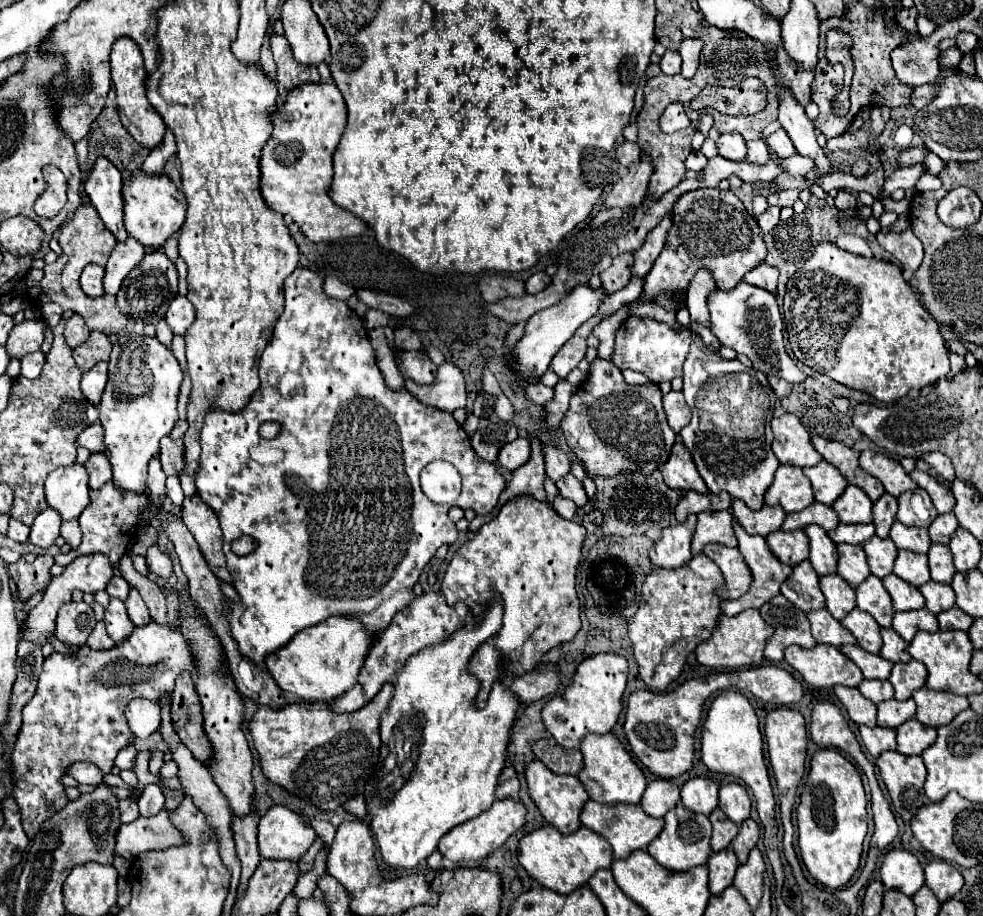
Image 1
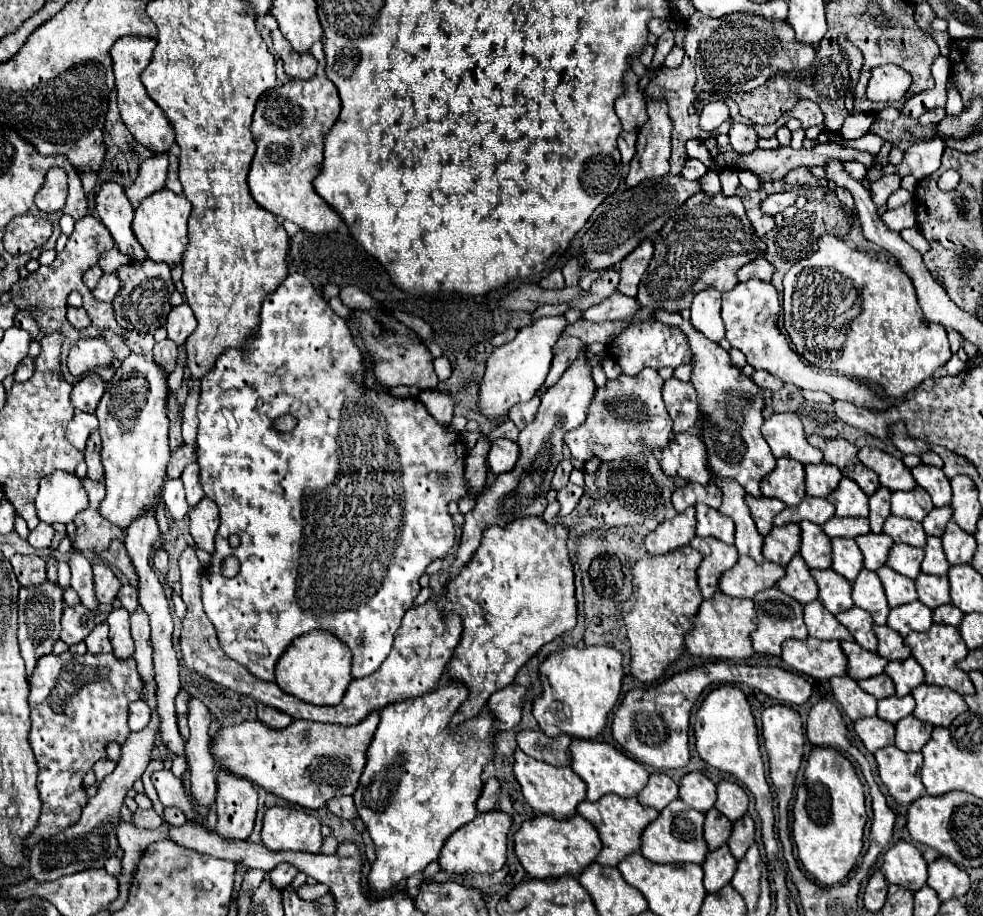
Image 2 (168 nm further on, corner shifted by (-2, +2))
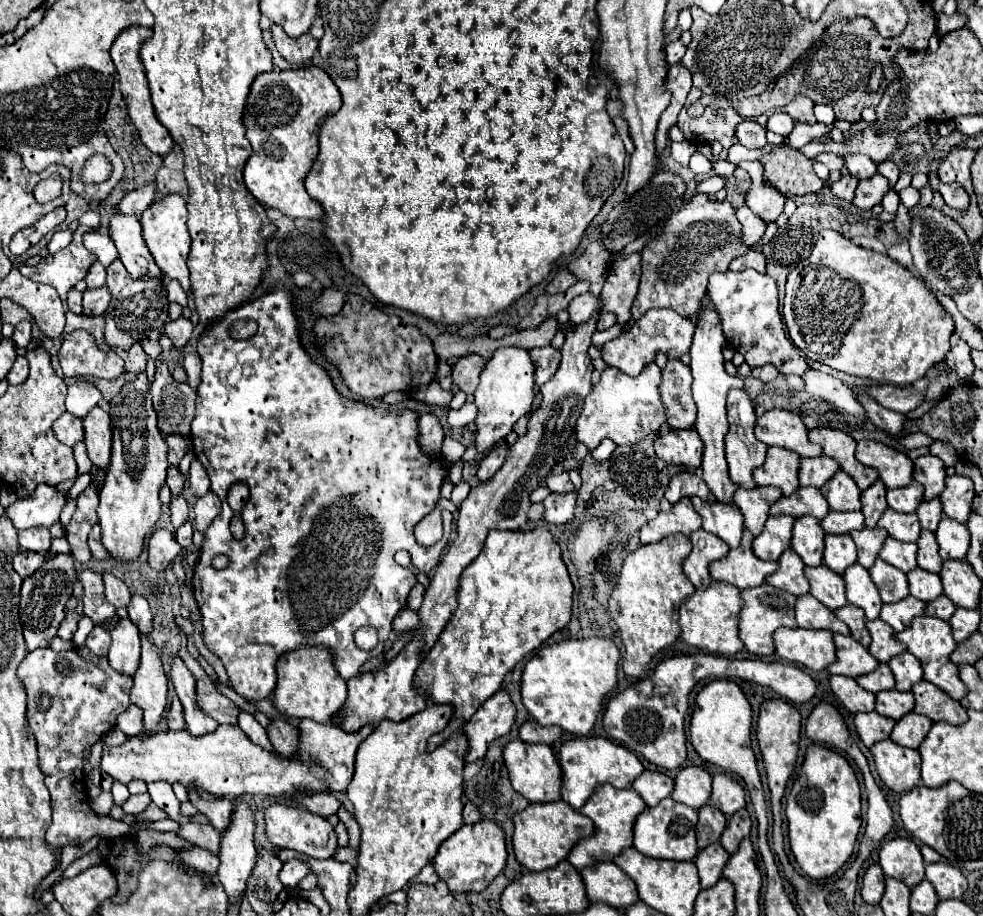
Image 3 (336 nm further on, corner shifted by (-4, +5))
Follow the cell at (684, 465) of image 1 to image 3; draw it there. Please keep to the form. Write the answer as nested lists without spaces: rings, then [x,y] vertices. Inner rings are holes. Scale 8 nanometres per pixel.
[[[672,429],[656,439],[654,449],[656,455],[668,465],[686,465],[698,469],[702,463],[702,443],[696,429]]]

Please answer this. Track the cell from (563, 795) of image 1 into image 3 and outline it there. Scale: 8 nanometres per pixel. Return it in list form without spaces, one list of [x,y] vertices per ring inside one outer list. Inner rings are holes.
[[[520,739],[510,741],[504,747],[504,763],[510,773],[512,787],[524,795],[530,803],[548,803],[548,801],[560,801],[560,785],[562,785],[562,767],[558,763],[558,757],[550,745],[532,745],[524,743]]]

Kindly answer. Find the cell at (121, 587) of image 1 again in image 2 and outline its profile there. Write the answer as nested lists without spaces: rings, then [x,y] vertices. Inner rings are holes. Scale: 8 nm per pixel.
[[[126,584],[120,588],[118,592],[118,600],[122,602],[122,606],[128,610],[128,612],[134,612],[134,608],[138,608],[138,594],[136,594],[136,588]]]

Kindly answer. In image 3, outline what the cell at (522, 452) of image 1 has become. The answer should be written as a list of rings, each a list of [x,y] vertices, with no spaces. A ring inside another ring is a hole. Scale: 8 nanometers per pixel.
[[[498,447],[498,449],[492,449],[482,461],[480,461],[480,467],[478,467],[478,479],[480,481],[488,481],[506,461],[508,457],[508,447]]]

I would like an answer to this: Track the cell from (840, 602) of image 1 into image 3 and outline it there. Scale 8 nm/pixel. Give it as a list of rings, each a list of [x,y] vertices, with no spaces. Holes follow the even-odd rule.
[[[818,565],[818,567],[806,567],[806,577],[810,581],[810,593],[822,603],[826,605],[830,611],[840,609],[848,603],[846,599],[846,583],[842,579],[842,575],[832,573],[826,565]]]

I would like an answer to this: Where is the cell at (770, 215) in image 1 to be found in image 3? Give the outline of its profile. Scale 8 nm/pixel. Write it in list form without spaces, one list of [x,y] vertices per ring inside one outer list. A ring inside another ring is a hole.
[[[742,205],[736,211],[736,215],[738,215],[738,221],[742,223],[742,239],[744,239],[744,243],[748,243],[750,247],[758,245],[762,241],[762,237],[764,237],[766,223],[758,215],[754,215],[746,205]]]

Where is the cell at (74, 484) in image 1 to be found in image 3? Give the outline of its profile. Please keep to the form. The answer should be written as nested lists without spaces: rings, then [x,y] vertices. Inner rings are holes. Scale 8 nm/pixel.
[[[40,483],[32,495],[28,495],[26,499],[18,499],[6,511],[16,529],[28,529],[38,525],[52,527],[60,519],[66,503],[68,491],[58,491],[58,487]]]

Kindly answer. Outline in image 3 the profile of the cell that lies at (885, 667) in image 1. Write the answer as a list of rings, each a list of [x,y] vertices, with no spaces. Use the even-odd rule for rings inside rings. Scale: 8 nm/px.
[[[834,635],[834,643],[836,643],[836,657],[838,661],[832,663],[828,667],[828,673],[832,675],[844,675],[844,677],[860,677],[864,673],[874,671],[880,661],[876,657],[870,655],[870,651],[860,645],[856,639],[852,639],[850,635]]]

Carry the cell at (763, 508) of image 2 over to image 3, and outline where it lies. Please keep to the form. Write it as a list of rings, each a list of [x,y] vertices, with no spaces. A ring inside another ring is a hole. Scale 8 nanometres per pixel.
[[[756,487],[756,489],[740,489],[736,493],[736,505],[744,515],[744,525],[758,537],[764,529],[764,523],[770,517],[770,507],[782,497],[778,487]]]

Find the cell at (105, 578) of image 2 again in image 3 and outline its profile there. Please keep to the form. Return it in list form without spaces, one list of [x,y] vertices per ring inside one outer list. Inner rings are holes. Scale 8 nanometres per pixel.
[[[106,573],[104,575],[104,587],[106,587],[106,599],[114,607],[126,607],[130,603],[130,591],[124,581],[120,581],[116,575]]]

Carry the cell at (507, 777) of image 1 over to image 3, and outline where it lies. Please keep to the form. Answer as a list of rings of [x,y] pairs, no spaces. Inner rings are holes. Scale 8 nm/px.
[[[468,801],[464,805],[464,823],[476,823],[482,819],[482,813],[474,801]]]

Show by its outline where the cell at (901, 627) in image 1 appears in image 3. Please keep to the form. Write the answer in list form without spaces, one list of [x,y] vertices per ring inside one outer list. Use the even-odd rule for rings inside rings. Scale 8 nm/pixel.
[[[906,597],[898,603],[888,603],[882,607],[880,619],[886,621],[896,633],[900,633],[902,629],[906,629],[908,625],[912,625],[912,621],[916,617],[920,617],[926,609],[926,603],[920,603],[914,597]]]

